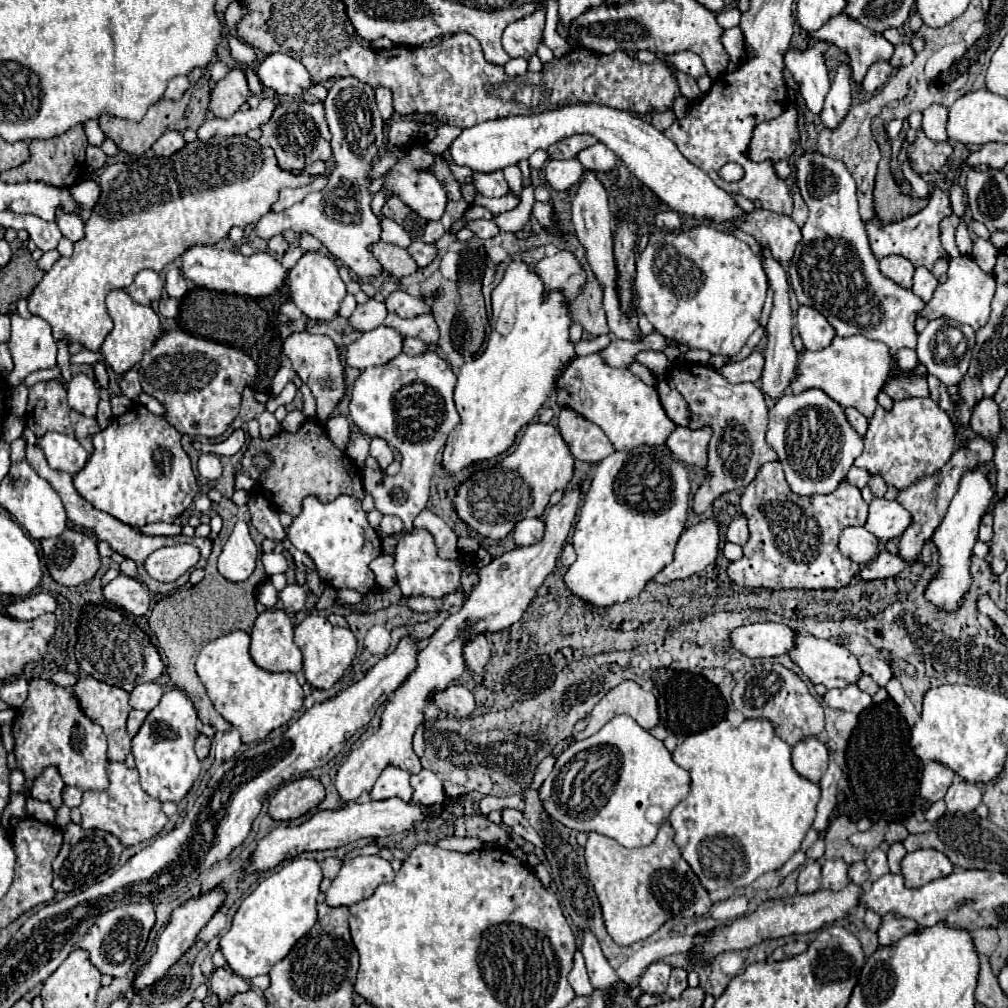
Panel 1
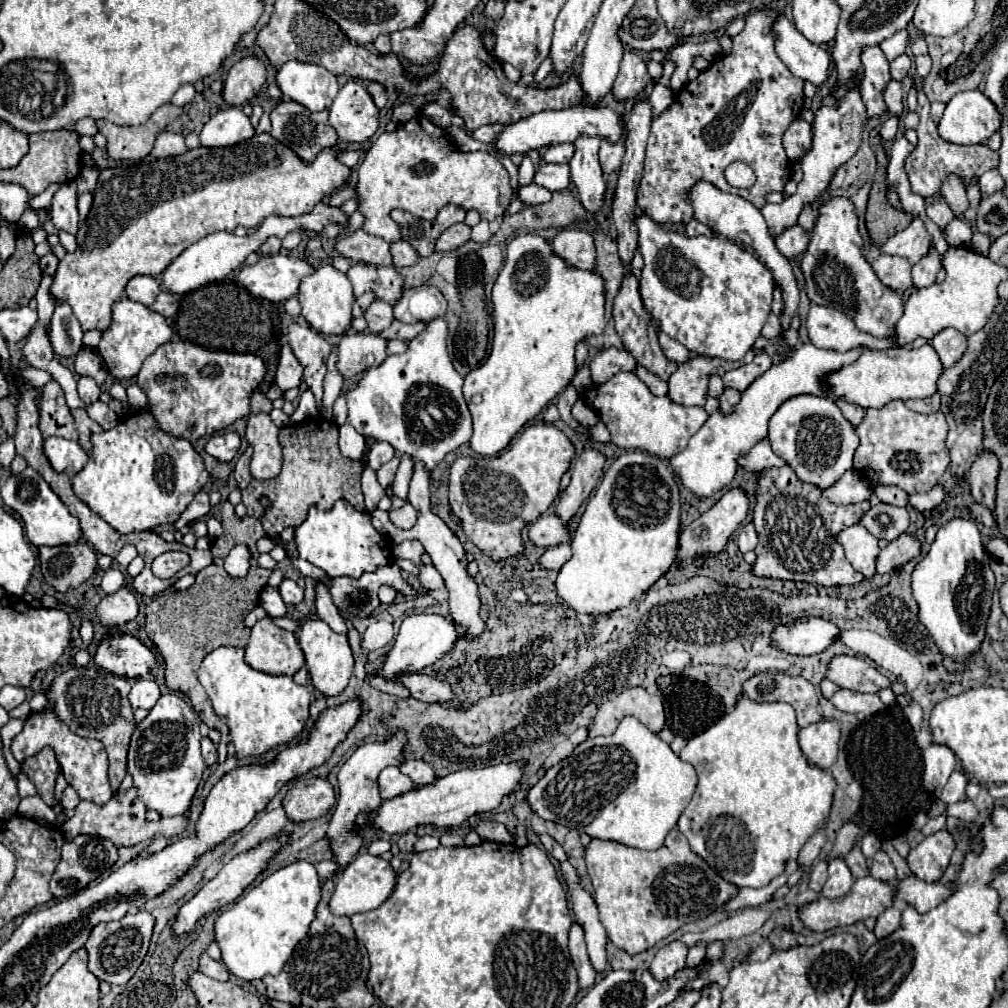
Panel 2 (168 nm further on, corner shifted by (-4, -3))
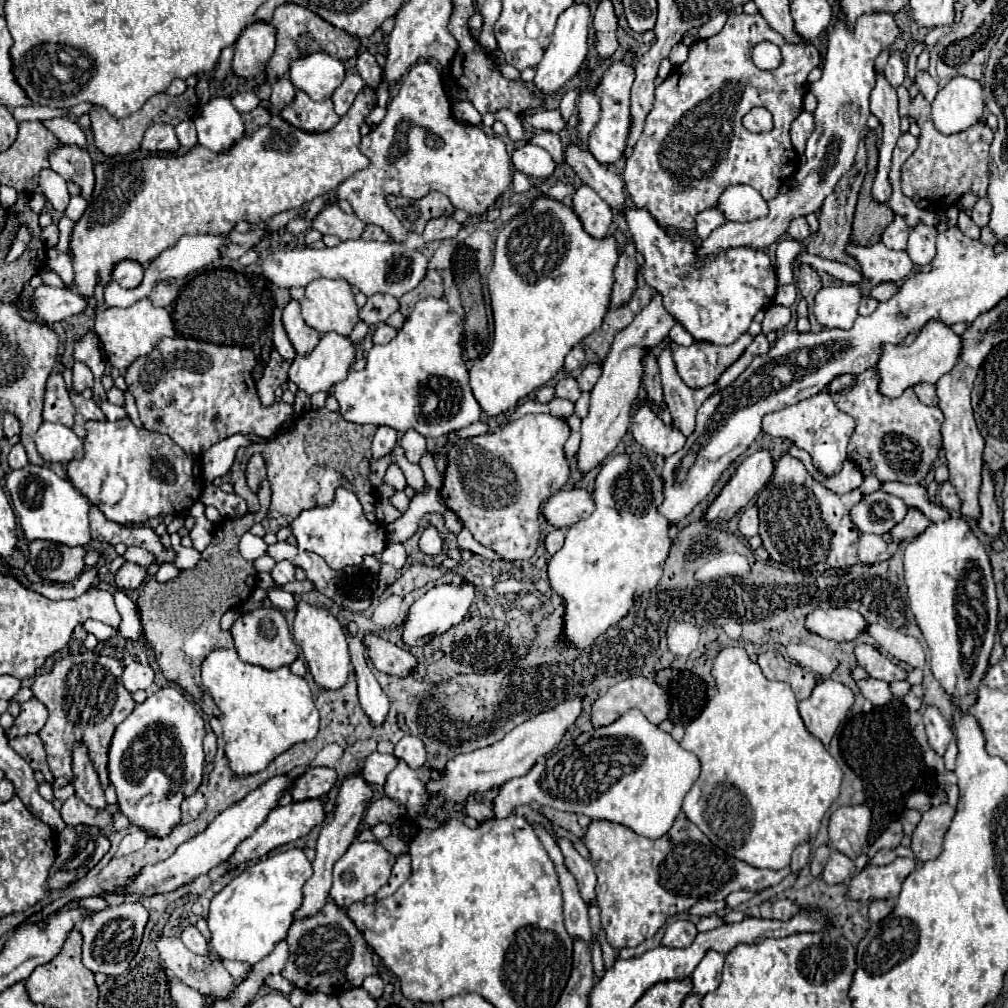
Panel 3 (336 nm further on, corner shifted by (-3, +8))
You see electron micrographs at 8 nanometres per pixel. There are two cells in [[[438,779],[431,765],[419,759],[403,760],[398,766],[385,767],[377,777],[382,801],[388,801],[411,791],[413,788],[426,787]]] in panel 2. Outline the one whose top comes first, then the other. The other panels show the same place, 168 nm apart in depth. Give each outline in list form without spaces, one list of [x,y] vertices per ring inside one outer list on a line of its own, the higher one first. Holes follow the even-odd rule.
[[[403,760],[403,763],[398,766],[401,773],[407,775],[407,777],[411,779],[414,788],[426,787],[438,779],[431,765],[428,765],[427,762],[423,762],[423,760]]]
[[[399,766],[385,767],[377,777],[377,784],[382,801],[388,801],[411,791],[414,788],[411,779],[399,770]]]

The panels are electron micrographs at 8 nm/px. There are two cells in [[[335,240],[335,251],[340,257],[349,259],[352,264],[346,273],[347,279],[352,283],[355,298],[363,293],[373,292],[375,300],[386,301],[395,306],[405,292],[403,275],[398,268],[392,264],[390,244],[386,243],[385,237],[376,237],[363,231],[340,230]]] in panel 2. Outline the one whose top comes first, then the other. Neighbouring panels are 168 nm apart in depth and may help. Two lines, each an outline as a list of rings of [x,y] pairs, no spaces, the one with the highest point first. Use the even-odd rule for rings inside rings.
[[[340,230],[335,240],[335,251],[340,257],[352,263],[372,263],[373,265],[392,265],[390,244],[385,237],[376,237],[363,231]]]
[[[352,263],[346,273],[352,283],[355,298],[373,292],[375,300],[386,301],[395,306],[405,292],[403,275],[395,265]]]

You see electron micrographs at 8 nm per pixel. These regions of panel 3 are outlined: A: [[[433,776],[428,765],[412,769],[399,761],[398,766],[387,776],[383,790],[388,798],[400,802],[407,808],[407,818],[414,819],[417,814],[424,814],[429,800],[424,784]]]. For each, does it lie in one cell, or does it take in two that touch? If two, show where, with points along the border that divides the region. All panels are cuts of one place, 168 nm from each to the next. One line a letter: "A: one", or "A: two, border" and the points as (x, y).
A: one

